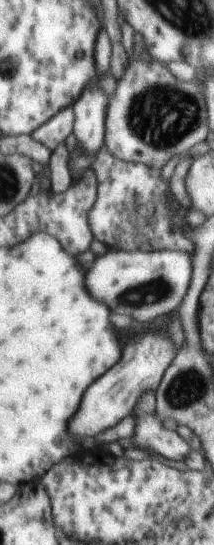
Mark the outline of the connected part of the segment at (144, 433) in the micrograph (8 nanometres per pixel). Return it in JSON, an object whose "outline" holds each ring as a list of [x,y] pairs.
{"outline":[[[149,390],[141,396],[132,409],[136,418],[133,441],[135,447],[151,450],[165,459],[181,461],[192,449],[176,431],[166,429],[156,412],[156,390]]]}

